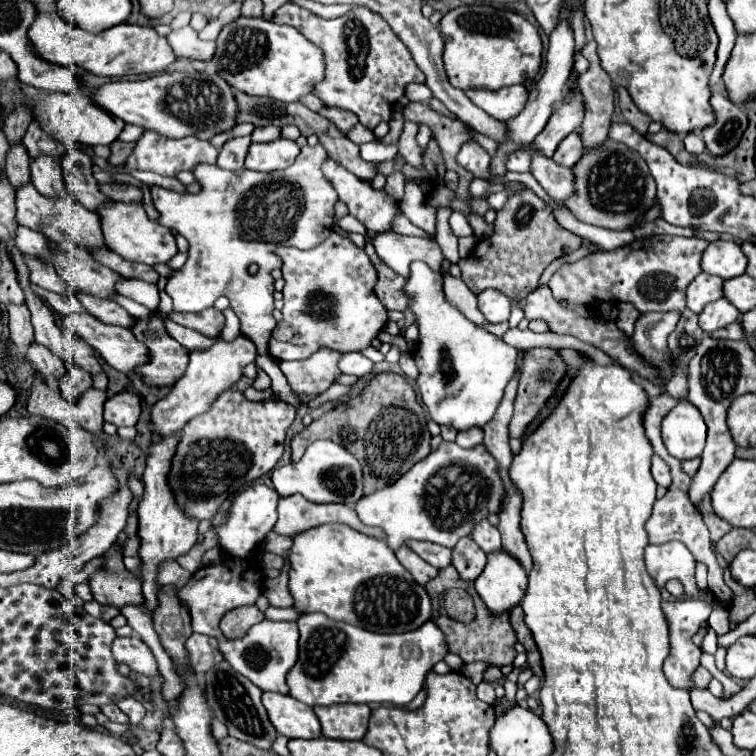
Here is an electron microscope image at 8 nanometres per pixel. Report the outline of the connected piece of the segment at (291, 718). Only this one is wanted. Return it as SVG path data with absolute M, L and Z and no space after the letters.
M264 692L262 704L268 710L270 722L278 730L278 734L286 738L318 738L320 722L312 710L312 706L294 700L288 694L280 692Z

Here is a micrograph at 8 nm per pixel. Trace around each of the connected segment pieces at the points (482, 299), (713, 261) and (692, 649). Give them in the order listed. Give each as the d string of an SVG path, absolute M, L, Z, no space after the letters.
M484 290L478 294L478 310L490 324L506 322L510 316L510 300L496 290Z
M714 240L702 254L702 270L720 278L724 276L724 280L742 276L746 272L746 266L748 258L742 252L742 248L734 242Z
M676 598L676 600L668 600L662 602L662 608L668 616L668 624L670 624L670 654L664 662L664 676L666 680L674 686L674 688L682 688L682 690L692 690L694 688L694 672L700 666L700 656L702 650L692 644L692 636L700 630L700 626L708 620L710 616L710 604L700 602L700 600L684 600L684 598Z

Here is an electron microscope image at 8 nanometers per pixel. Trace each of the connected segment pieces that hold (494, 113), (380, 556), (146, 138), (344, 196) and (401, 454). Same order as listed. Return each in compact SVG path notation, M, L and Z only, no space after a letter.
M522 84L514 86L514 88L500 88L497 91L487 89L470 89L466 91L466 96L478 106L482 108L486 114L490 114L492 118L506 122L514 116L518 116L518 112L524 108L528 94L526 88Z
M322 524L292 536L290 594L300 612L324 612L332 620L362 626L372 632L392 634L420 628L430 618L430 596L398 562L394 550L346 524Z
M146 130L142 134L142 138L136 142L134 154L128 158L126 166L130 168L138 168L138 170L154 170L162 176L176 176L182 170L192 170L196 164L200 162L210 162L214 164L218 156L218 150L208 142L208 140L200 140L196 136L186 136L186 138L166 138L158 132Z
M330 158L322 170L338 192L338 198L348 204L352 216L356 216L374 234L390 230L390 224L398 212L398 204L386 192L372 190L368 182L356 178Z
M394 372L374 374L364 390L350 402L340 404L324 412L308 428L296 434L290 442L292 460L298 460L306 446L318 438L332 440L350 450L364 468L364 494L372 494L408 472L416 462L430 454L430 432L426 428L426 416L416 400L414 388L406 376Z

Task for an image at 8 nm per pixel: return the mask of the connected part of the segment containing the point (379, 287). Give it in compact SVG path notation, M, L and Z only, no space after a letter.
M366 234L366 254L370 256L376 272L378 272L378 282L374 286L374 292L378 300L382 300L384 308L388 310L398 310L404 312L408 306L408 298L402 294L404 286L404 276L398 276L394 270L390 270L382 260L378 260L378 254L374 252L374 246L370 244L370 234Z

